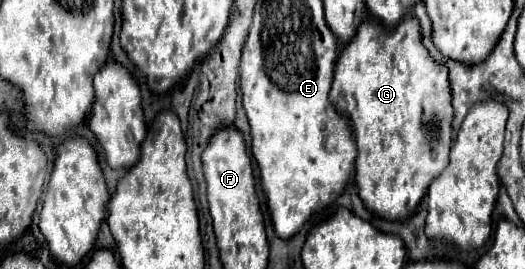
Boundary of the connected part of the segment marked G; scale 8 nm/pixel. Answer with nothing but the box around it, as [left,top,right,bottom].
[329,17,453,219]

